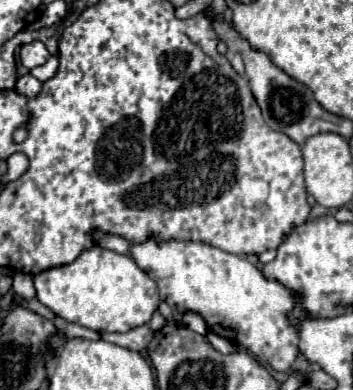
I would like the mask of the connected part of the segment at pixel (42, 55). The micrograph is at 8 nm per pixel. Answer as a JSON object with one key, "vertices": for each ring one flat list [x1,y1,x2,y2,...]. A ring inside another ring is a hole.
{"vertices":[[32,41,32,43,20,45,20,61,28,69,44,65,48,61,48,57,50,57,50,53,42,41]]}

